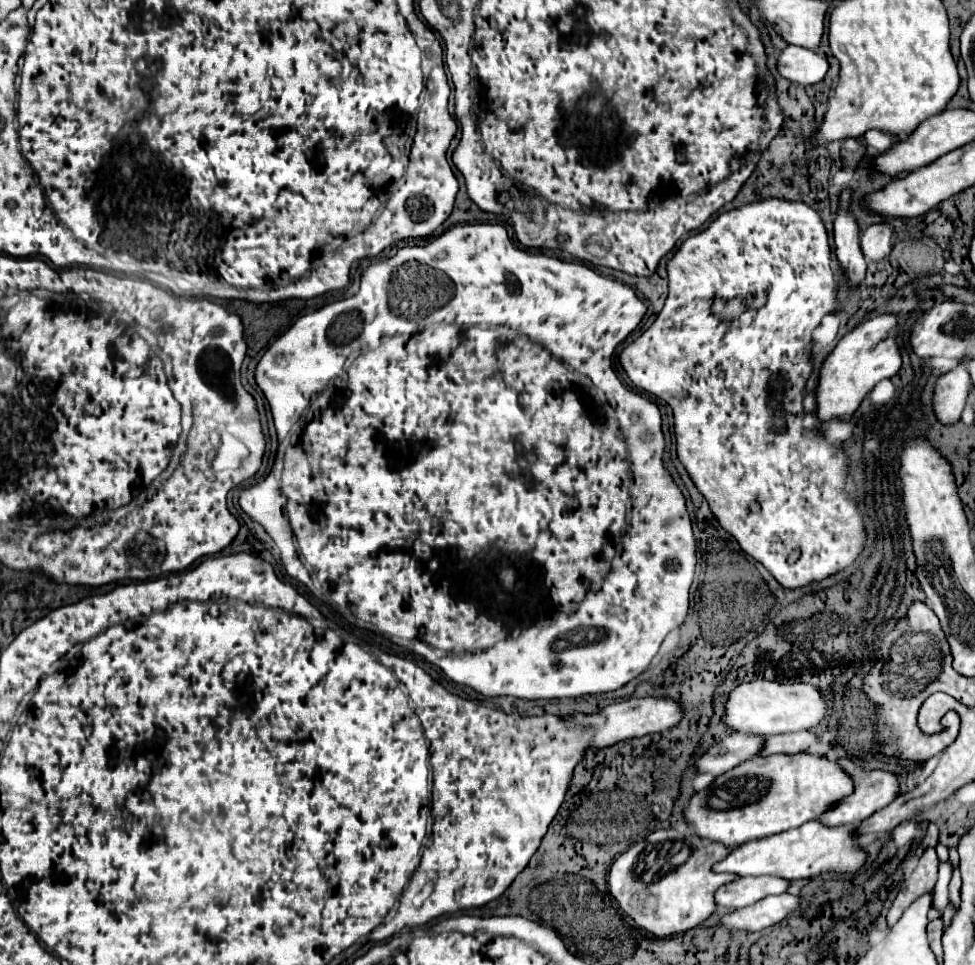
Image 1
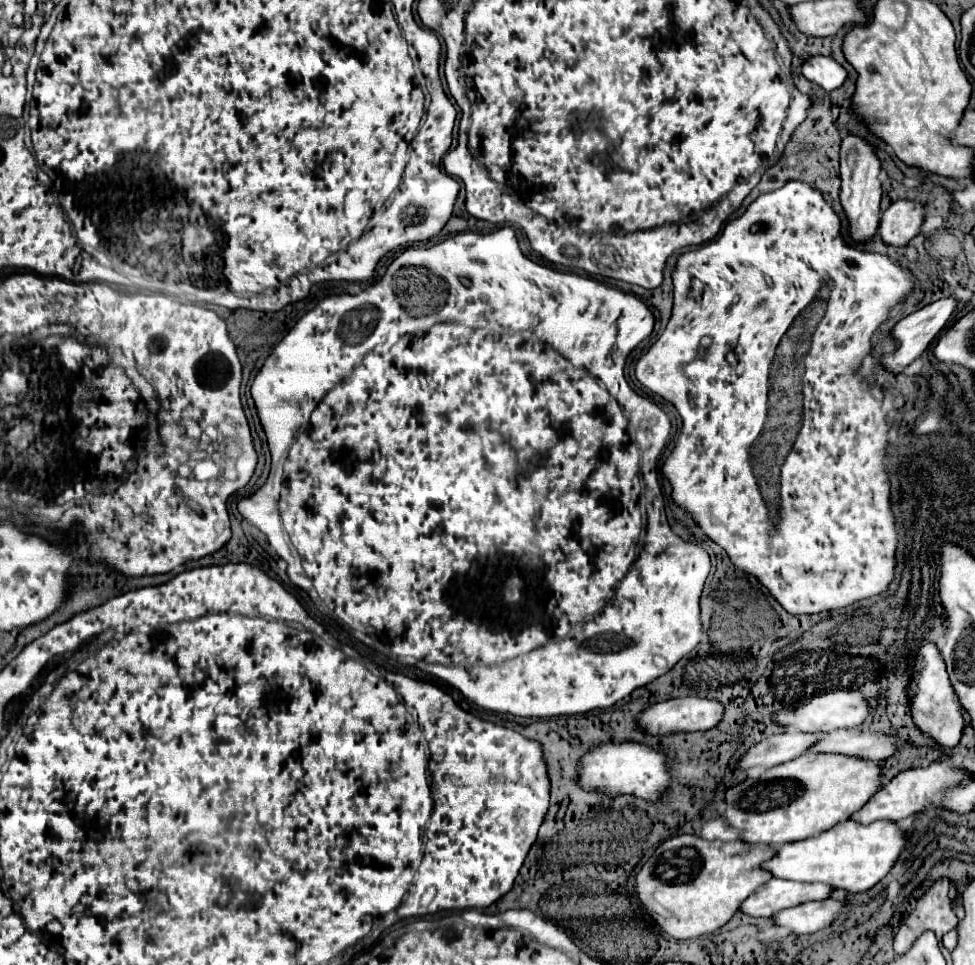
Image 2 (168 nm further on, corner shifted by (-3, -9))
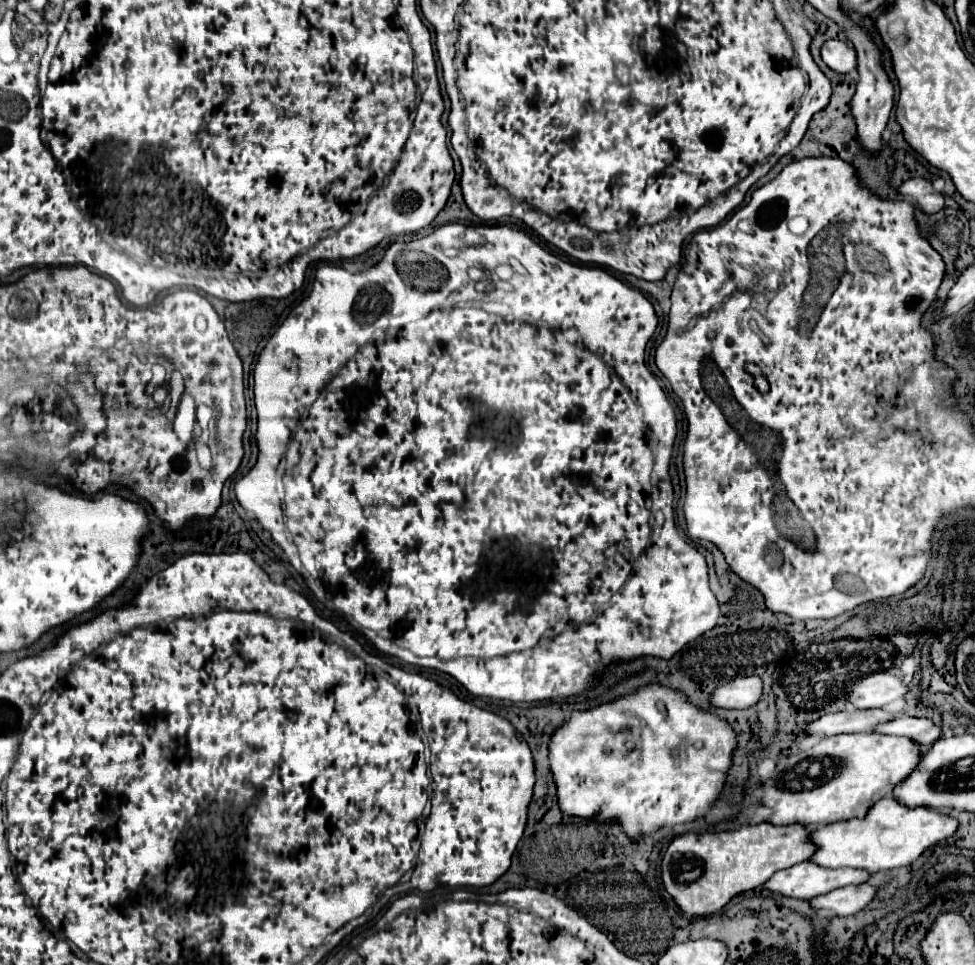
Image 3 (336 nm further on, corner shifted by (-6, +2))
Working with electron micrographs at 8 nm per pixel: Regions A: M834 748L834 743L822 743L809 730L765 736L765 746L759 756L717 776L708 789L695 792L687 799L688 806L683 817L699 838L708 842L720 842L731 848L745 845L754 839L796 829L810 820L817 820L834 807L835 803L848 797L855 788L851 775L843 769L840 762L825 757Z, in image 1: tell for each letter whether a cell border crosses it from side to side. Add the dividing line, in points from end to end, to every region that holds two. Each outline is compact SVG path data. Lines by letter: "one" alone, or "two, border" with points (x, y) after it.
A: two, border (759, 756), (772, 753), (793, 754), (797, 752), (810, 752), (824, 756)

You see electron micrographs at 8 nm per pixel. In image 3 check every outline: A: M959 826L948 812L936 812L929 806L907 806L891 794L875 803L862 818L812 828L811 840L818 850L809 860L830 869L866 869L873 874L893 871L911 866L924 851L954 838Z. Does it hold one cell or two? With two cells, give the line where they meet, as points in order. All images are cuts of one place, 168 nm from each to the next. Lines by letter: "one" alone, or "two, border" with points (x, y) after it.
A: one

